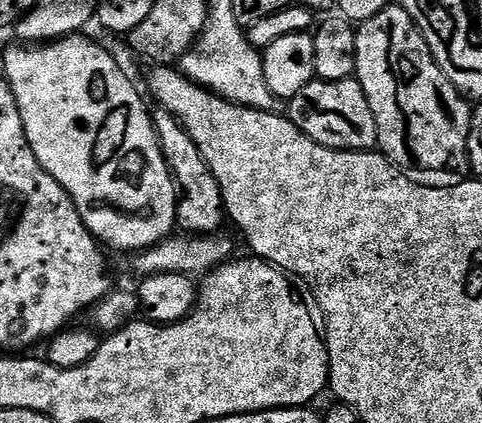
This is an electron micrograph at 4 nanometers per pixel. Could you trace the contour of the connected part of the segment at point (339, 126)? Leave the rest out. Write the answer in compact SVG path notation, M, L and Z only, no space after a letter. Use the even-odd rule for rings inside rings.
M353 77L339 81L323 79L307 84L295 98L288 100L287 118L303 134L311 137L311 141L315 141L324 147L330 147L333 151L371 151L377 147L375 113L371 113L371 105L367 105L367 97L363 93L361 84Z

